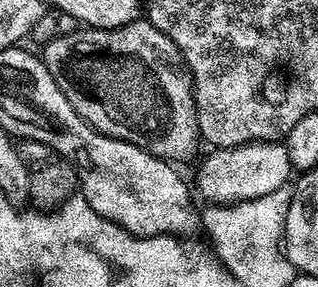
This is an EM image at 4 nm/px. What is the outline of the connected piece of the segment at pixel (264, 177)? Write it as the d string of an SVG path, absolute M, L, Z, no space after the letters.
M255 143L237 145L235 149L215 148L198 169L198 189L207 197L207 202L235 205L237 201L256 199L260 195L268 195L268 191L283 188L290 176L292 170L285 144Z

